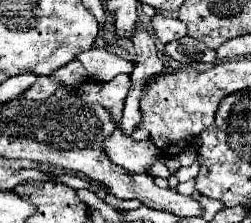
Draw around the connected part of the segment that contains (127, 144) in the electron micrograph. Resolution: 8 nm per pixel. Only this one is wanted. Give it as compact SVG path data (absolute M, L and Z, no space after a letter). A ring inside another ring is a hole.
M118 128L108 138L108 144L104 144L108 156L112 156L112 162L120 164L132 174L148 174L152 164L164 158L164 152L160 152L152 140L136 142L130 136L124 136Z

